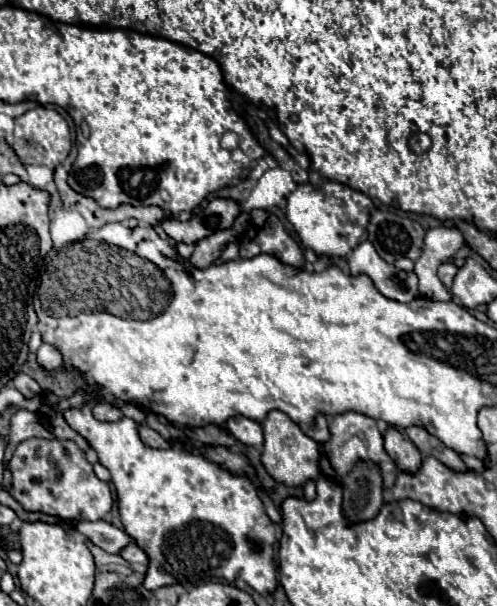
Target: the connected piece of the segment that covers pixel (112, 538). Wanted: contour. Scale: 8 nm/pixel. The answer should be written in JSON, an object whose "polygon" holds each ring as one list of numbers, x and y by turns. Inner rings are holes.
{"polygon":[[95,520,95,522,73,522,79,532,83,532,95,546,103,548,109,554,119,554,127,542,133,542,129,534,119,530,117,526,105,522,105,520]]}

